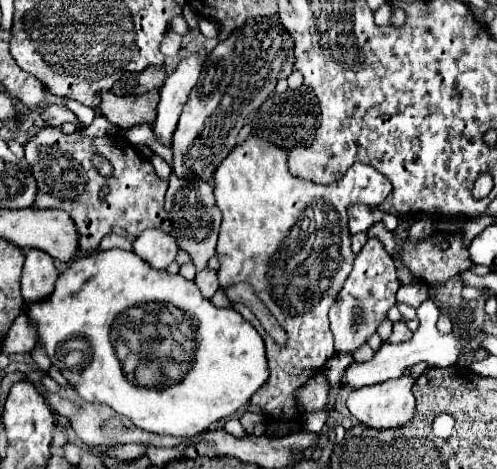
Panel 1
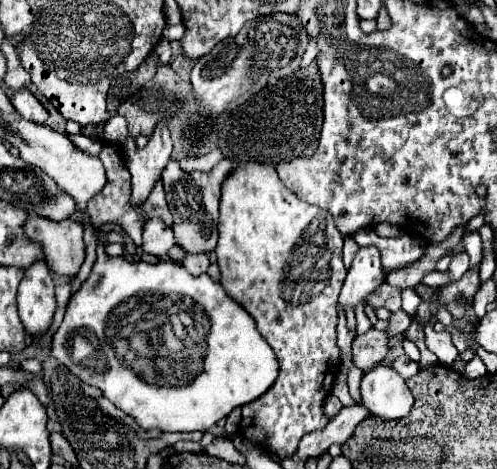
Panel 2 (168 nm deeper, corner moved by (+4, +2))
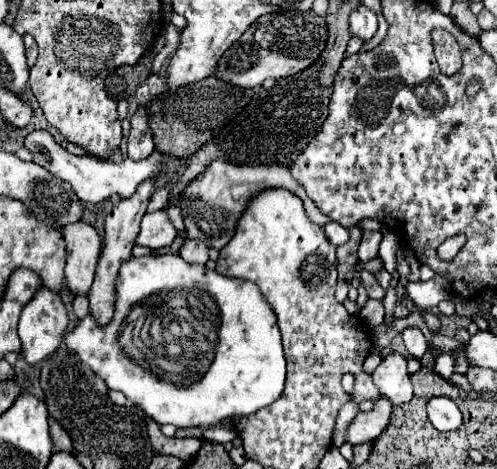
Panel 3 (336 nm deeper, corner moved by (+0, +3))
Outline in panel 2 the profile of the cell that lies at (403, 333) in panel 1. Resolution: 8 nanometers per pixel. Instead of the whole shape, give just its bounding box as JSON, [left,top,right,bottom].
[353,329,389,373]

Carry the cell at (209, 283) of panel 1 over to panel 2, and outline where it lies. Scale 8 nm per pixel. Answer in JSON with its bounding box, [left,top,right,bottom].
[183,253,209,277]

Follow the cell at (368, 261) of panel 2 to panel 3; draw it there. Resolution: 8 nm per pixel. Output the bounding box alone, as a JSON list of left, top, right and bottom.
[359,232,381,262]

